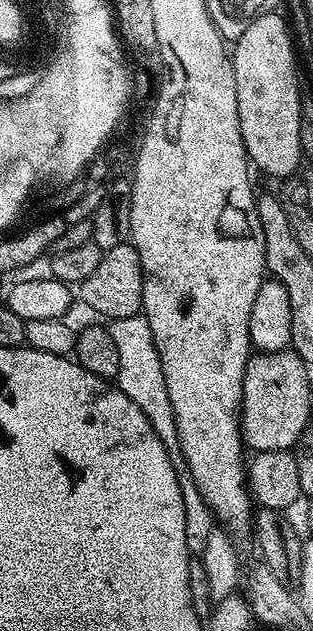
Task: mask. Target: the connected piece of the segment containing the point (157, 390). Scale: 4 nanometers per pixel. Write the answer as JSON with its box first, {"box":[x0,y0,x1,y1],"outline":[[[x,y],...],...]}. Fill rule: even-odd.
{"box":[108,315,181,458],"outline":[[[145,315],[116,319],[108,325],[112,340],[116,342],[116,351],[120,355],[120,371],[116,384],[120,392],[128,395],[140,411],[144,411],[144,419],[152,423],[152,431],[160,435],[160,443],[170,453],[171,458],[181,458],[176,435],[176,415],[172,415],[172,399],[168,399],[168,387],[164,383],[164,367],[160,363],[160,355],[156,351],[156,343],[152,335],[152,327],[148,327]]]}

